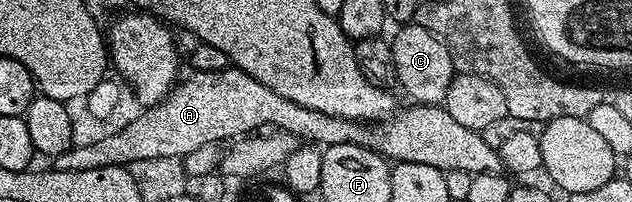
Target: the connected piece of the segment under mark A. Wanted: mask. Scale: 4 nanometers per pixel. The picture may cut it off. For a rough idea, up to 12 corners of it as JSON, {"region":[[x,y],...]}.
{"region":[[241,69],[192,71],[98,143],[94,171],[231,143],[263,125],[392,163],[499,173],[500,150],[443,104],[382,121],[322,115]]}

